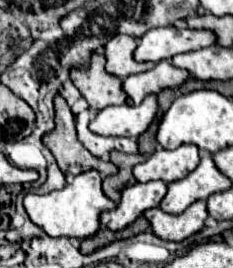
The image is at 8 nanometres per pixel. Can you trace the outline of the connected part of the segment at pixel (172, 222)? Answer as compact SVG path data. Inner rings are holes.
M203 200L193 202L181 214L167 214L161 208L151 208L145 212L145 218L151 222L151 230L155 236L163 240L185 240L203 228L207 218L207 204Z

